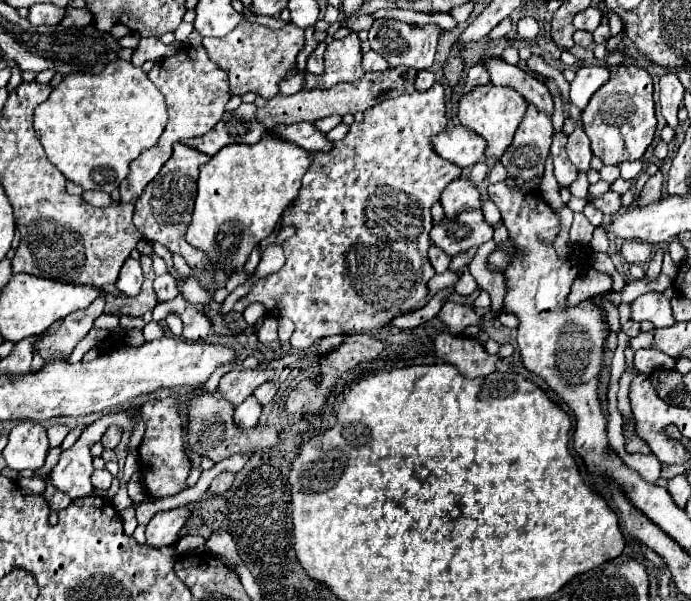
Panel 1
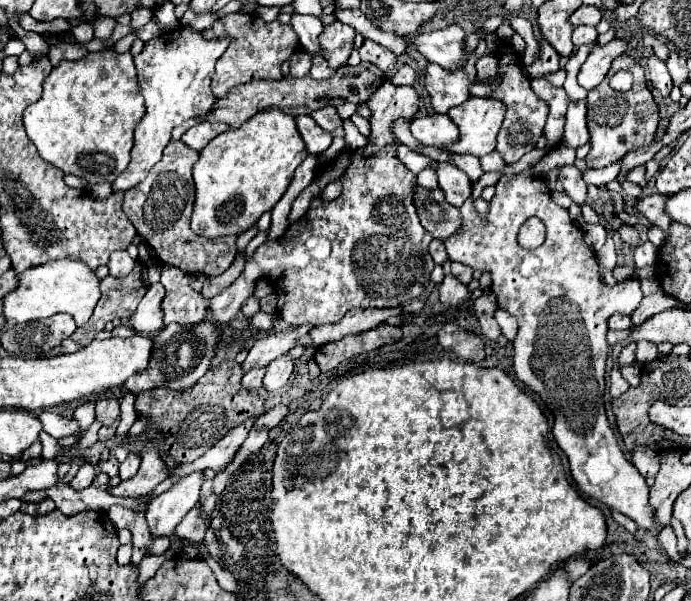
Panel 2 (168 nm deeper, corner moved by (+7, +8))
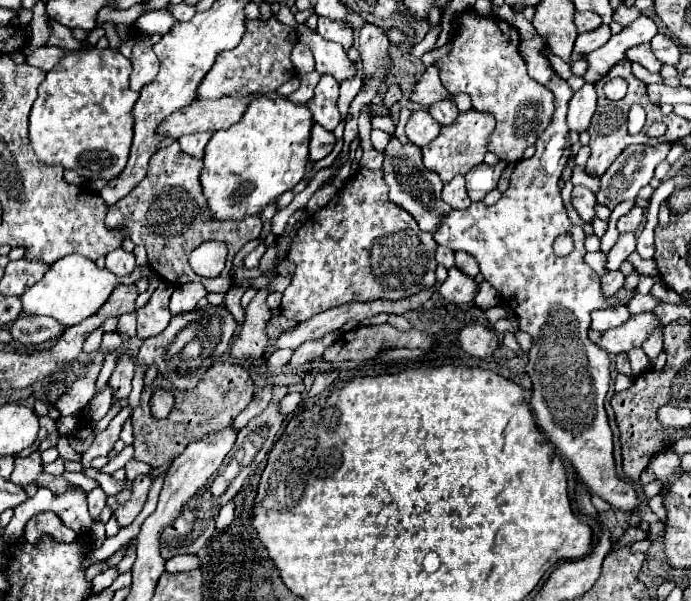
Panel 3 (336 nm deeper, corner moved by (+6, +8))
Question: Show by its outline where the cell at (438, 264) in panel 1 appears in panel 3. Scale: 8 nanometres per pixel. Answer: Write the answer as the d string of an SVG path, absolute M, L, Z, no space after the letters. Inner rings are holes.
M437 247L437 263L445 265L447 269L451 269L455 265L455 259L453 259L453 251L449 247Z

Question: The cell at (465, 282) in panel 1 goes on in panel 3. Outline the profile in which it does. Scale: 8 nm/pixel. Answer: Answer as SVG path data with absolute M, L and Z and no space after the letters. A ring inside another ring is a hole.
M457 251L455 253L455 265L461 269L461 271L465 271L467 275L471 275L471 277L475 277L477 273L479 273L479 265L477 265L477 261L471 257L471 255L467 255L467 253L463 253L463 251Z

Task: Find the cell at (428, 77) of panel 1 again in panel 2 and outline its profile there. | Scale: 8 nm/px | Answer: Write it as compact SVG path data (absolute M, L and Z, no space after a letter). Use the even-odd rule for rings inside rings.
M402 65L402 67L390 77L390 81L392 81L394 85L414 85L414 83L416 83L416 77L418 77L418 73L414 71L412 65Z

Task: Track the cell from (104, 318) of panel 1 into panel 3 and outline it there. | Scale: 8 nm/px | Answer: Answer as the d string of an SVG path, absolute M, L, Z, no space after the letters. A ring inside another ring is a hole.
M135 312L119 316L117 330L129 337L133 337L137 332L137 315Z

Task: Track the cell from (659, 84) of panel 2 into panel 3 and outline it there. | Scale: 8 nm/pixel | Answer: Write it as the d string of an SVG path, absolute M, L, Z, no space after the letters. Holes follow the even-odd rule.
M641 43L637 47L631 47L625 55L629 61L633 63L639 63L643 65L647 71L659 71L661 69L661 63L659 59L655 59L655 55L651 53L651 45L649 43Z

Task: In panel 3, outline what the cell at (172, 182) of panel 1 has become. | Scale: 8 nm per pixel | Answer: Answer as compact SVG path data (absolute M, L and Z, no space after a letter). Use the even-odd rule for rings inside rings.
M177 141L165 149L159 149L149 161L145 179L125 199L121 199L119 203L107 209L105 225L107 229L125 231L125 235L135 245L143 245L147 249L149 267L155 271L155 275L159 275L167 283L183 285L183 283L197 281L205 287L207 293L211 291L227 293L229 287L233 285L233 279L231 279L233 259L247 241L253 241L259 237L261 219L259 215L251 215L243 221L223 221L223 229L211 229L211 223L215 219L211 217L207 199L203 197L203 189L199 181L201 169L203 169L203 161L183 153ZM209 239L221 239L229 247L227 265L223 273L215 279L203 279L195 275L187 263L189 253Z

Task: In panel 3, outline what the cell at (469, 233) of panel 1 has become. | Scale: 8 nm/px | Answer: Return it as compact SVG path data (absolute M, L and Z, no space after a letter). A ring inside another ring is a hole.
M395 135L389 139L389 145L383 151L383 173L385 173L385 183L389 187L389 199L391 203L399 205L401 209L405 209L423 231L435 231L439 219L443 215L447 215L447 211L451 211L451 207L447 207L447 203L443 203L441 199L441 189L443 183L439 183L439 179L435 179L435 175L431 175L431 171L427 171L423 167L421 155L419 155L419 147L415 147L413 143L403 145Z

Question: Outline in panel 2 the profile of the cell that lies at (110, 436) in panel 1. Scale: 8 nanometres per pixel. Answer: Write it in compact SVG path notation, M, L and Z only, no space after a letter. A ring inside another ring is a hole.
M100 395L100 401L96 403L96 419L102 425L110 425L114 419L120 417L120 403L116 397L110 395Z

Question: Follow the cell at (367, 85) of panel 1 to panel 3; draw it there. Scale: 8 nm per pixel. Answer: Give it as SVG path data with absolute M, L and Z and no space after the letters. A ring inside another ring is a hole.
M247 95L243 99L221 97L215 101L193 101L191 105L181 107L173 115L169 115L169 119L165 119L157 127L157 133L163 137L179 139L181 135L189 135L197 131L229 129L243 117L245 107L253 97L257 95Z

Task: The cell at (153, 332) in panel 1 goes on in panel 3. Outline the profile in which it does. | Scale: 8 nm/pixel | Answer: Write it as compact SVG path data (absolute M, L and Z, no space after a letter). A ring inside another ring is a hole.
M118 332L103 333L103 351L109 353L109 351L115 351L121 347L121 337Z

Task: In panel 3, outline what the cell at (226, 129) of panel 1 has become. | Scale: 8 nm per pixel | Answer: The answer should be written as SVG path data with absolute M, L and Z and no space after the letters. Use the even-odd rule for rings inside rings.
M211 131L209 133L193 133L193 135L183 135L183 139L179 139L181 149L197 159L203 159L203 149L207 145L207 141L211 139Z

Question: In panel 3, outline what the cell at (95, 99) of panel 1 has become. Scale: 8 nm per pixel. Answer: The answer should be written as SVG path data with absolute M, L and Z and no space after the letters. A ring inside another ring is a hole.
M89 49L67 53L39 85L39 97L29 115L29 139L39 159L47 165L63 165L85 179L115 179L127 165L129 147L133 139L133 105L139 93L129 87L131 61L113 49Z

